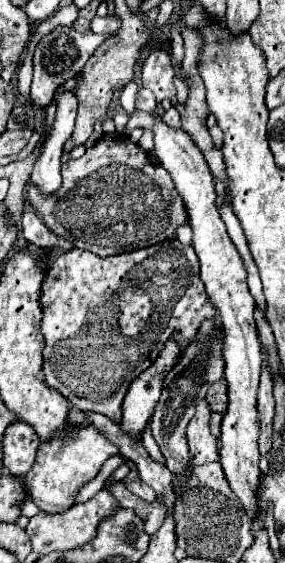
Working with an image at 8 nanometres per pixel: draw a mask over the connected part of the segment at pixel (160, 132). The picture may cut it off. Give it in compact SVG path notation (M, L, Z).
M133 111L129 117L127 129L149 129L154 135L154 154L159 157L161 165L171 175L179 197L183 199L187 211L187 223L193 229L193 247L201 263L201 281L205 283L207 295L215 305L219 319L225 329L225 379L229 383L229 409L221 423L221 467L225 477L233 489L233 493L241 499L249 517L255 517L255 485L259 485L259 421L257 421L257 387L259 387L259 369L261 369L261 355L259 355L259 339L257 339L257 325L253 319L255 301L247 287L247 271L243 261L227 235L225 223L219 215L217 207L217 193L213 175L207 169L207 161L203 161L203 153L199 147L183 133L183 129L167 127L159 117L147 111Z

